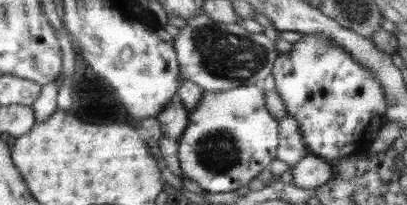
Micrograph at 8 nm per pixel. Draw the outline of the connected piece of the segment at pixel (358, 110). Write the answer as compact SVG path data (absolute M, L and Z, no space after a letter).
M314 33L303 34L302 37L292 43L291 52L280 53L275 60L271 71L275 78L275 90L282 98L287 113L296 118L309 153L335 162L337 158L348 156L370 145L386 122L388 101L384 89L380 87L380 81L370 69L359 65L347 52L334 46L326 37Z

